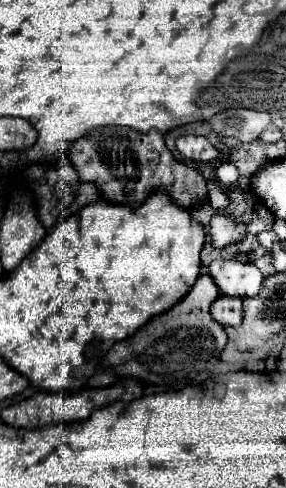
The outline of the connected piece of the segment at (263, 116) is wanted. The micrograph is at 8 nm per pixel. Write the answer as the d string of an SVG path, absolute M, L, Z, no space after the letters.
M226 109L208 119L218 135L234 137L242 143L258 139L258 135L270 125L270 115L254 109Z

